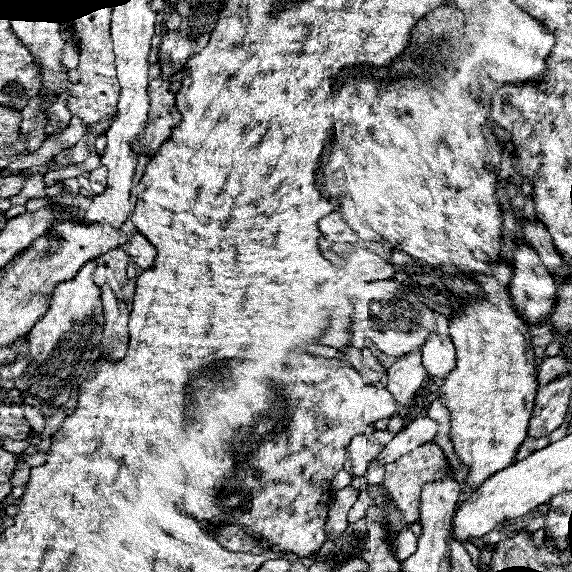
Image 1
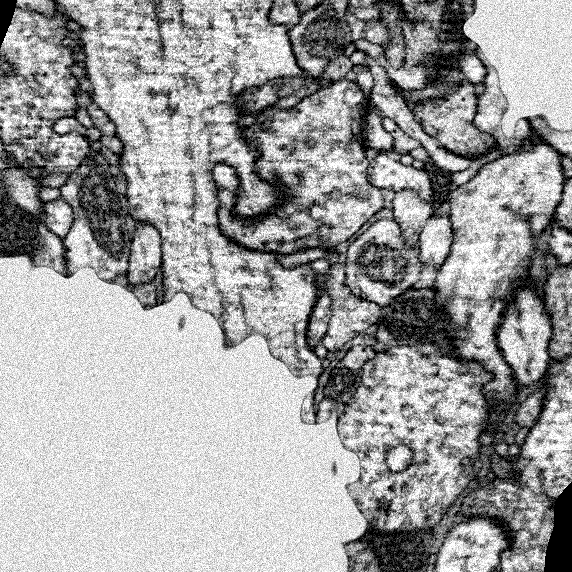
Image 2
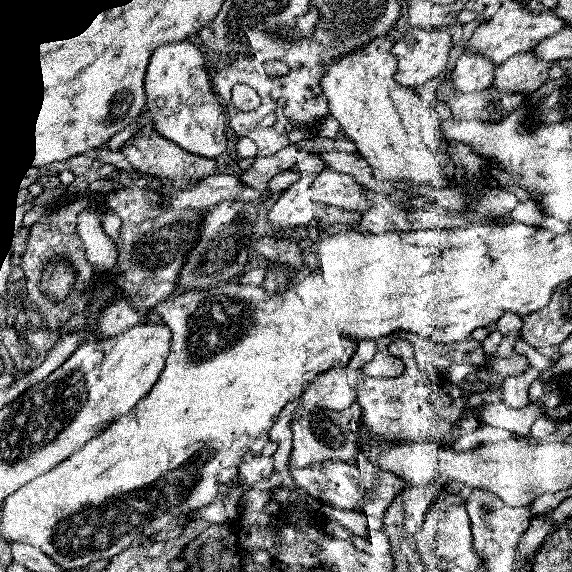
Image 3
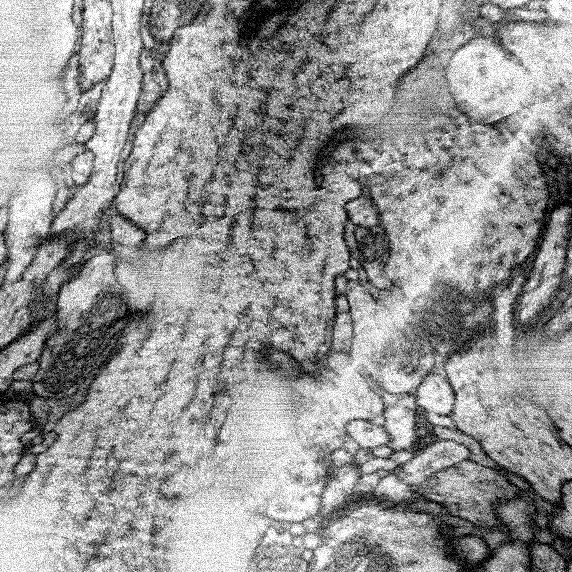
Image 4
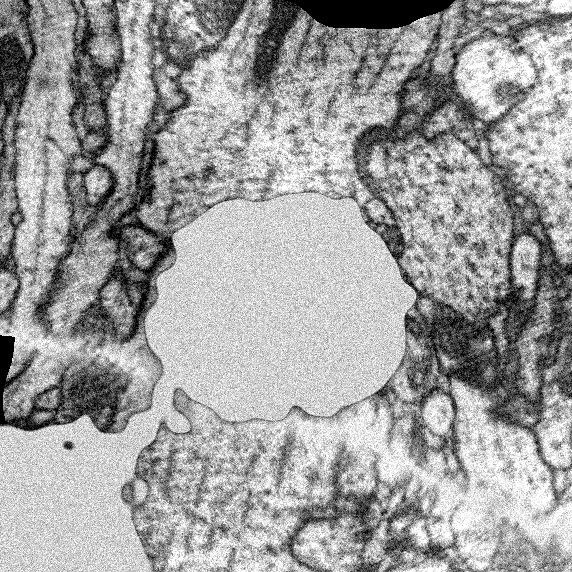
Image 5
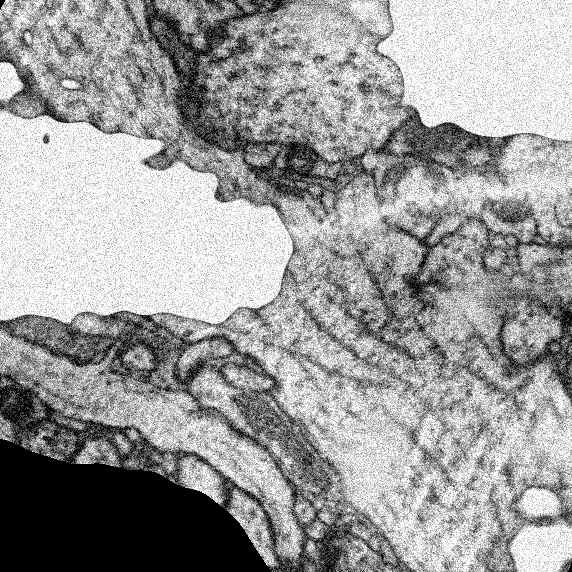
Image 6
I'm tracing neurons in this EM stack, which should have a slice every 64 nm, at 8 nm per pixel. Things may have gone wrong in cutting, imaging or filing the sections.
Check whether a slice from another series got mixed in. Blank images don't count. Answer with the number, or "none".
3

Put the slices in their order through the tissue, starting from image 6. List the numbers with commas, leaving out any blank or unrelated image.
6, 5, 4, 1, 2

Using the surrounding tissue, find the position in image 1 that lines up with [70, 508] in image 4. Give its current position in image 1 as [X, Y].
[64, 528]

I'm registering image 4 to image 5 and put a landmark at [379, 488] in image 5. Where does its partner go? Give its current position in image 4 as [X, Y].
[345, 441]

